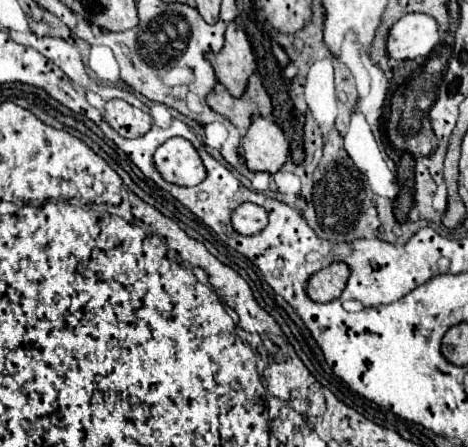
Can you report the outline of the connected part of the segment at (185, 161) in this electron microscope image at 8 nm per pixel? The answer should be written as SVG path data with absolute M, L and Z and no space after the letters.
M171 137L153 155L155 169L159 175L175 185L193 187L205 179L205 167L195 147L183 137Z

